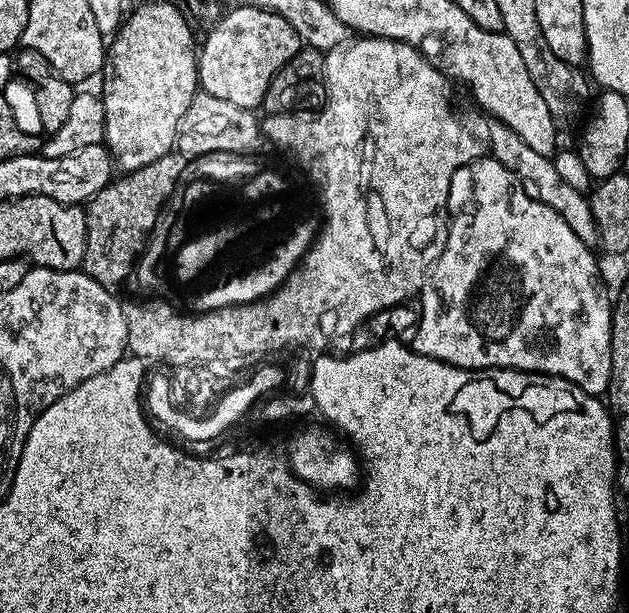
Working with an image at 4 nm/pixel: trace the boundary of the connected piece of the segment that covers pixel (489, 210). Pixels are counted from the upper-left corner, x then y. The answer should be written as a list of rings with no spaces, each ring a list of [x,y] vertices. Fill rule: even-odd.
[[[481,155],[471,165],[472,171],[472,213],[468,217],[460,216],[448,225],[448,237],[442,254],[433,264],[431,273],[418,297],[420,325],[414,343],[426,358],[434,358],[459,368],[513,368],[523,372],[541,372],[547,376],[560,376],[577,384],[586,394],[603,397],[608,391],[610,370],[612,369],[612,306],[613,297],[608,297],[604,289],[604,280],[600,277],[600,264],[591,247],[583,244],[562,217],[540,200],[530,198],[520,185],[518,178],[502,163],[491,155]]]

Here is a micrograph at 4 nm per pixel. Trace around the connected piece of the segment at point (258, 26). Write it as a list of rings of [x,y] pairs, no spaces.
[[[233,7],[199,45],[199,91],[222,98],[222,102],[234,102],[234,106],[259,109],[278,70],[301,51],[301,40],[285,18],[268,9]]]

